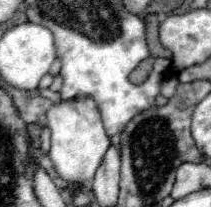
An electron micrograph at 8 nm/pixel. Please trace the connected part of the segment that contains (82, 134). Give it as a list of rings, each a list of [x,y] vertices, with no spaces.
[[[69,99],[69,101],[59,101],[47,111],[47,127],[51,131],[51,151],[49,157],[53,161],[55,171],[59,173],[61,179],[67,183],[87,183],[93,179],[97,167],[103,161],[103,155],[107,147],[111,145],[103,123],[101,115],[97,109],[97,103],[93,99]]]

